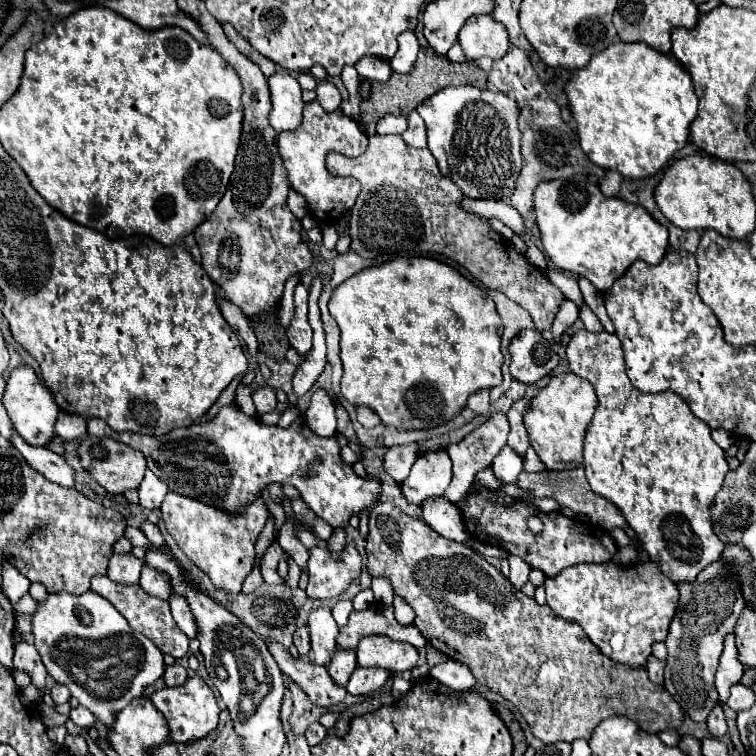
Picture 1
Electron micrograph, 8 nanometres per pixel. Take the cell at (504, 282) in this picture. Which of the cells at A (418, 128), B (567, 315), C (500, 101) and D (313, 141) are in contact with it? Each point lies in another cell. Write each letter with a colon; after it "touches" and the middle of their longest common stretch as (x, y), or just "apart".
A: touches (410, 145)
B: touches (556, 313)
C: touches (442, 173)
D: touches (347, 175)

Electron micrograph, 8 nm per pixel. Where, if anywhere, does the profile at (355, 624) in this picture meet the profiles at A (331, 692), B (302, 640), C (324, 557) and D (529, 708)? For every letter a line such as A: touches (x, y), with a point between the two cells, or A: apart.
A: apart
B: apart
C: apart
D: touches (420, 632)

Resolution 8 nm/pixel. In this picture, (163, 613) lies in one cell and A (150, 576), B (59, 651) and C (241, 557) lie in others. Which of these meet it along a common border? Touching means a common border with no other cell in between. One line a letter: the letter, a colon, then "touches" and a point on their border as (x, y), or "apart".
A: touches (151, 594)
B: touches (127, 620)
C: apart

